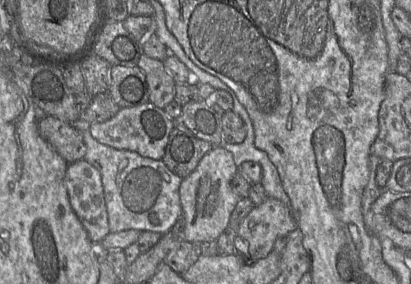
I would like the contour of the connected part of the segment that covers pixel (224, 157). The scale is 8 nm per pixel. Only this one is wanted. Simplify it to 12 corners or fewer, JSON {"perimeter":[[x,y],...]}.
{"perimeter":[[213,146],[181,182],[184,239],[217,240],[241,197],[233,155]]}

